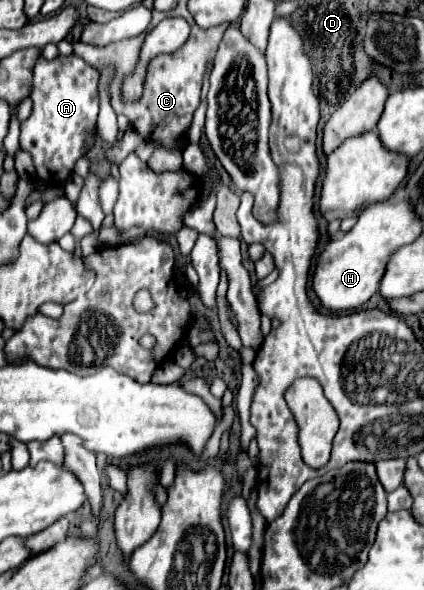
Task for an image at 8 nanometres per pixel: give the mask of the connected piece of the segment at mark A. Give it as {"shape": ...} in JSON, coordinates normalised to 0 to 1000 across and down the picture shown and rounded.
{"shape":[[[99,95],[80,112],[75,146],[75,193],[47,210],[47,251],[75,264],[85,288],[118,288],[123,308],[156,308],[170,295],[179,271],[198,261],[198,237],[212,220],[226,217],[231,197],[231,119],[184,95],[137,95],[132,102],[104,102]]]}

